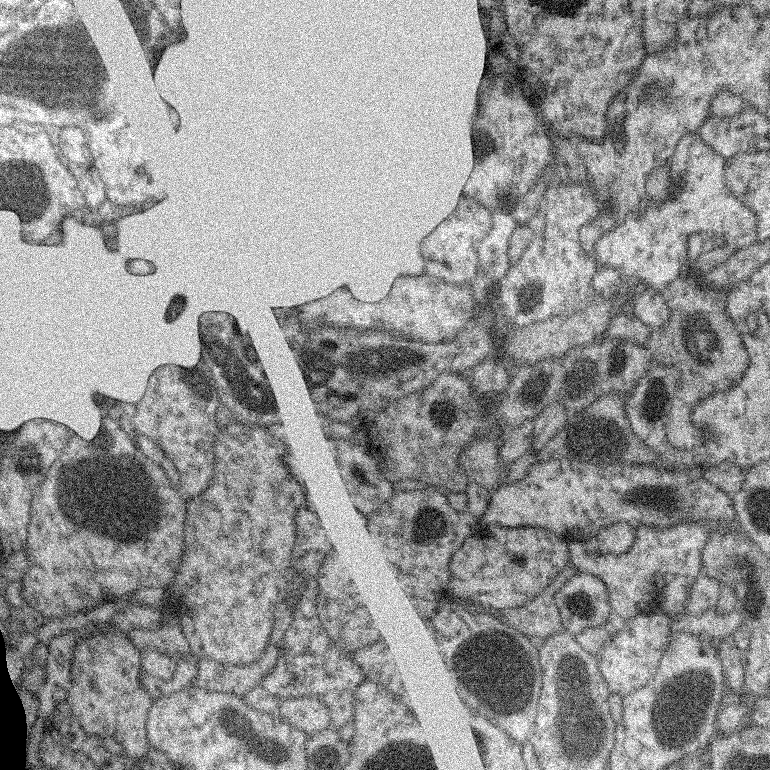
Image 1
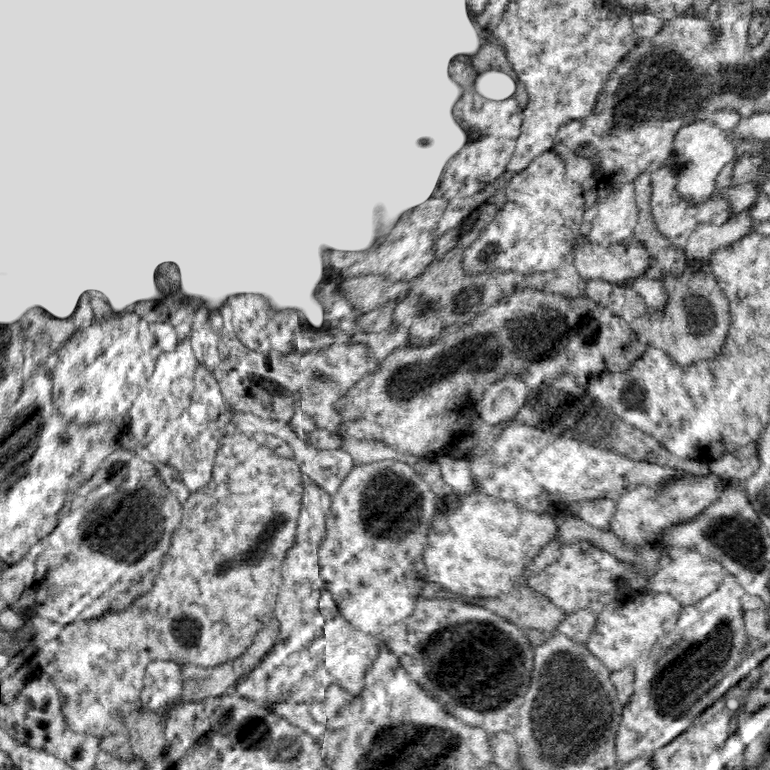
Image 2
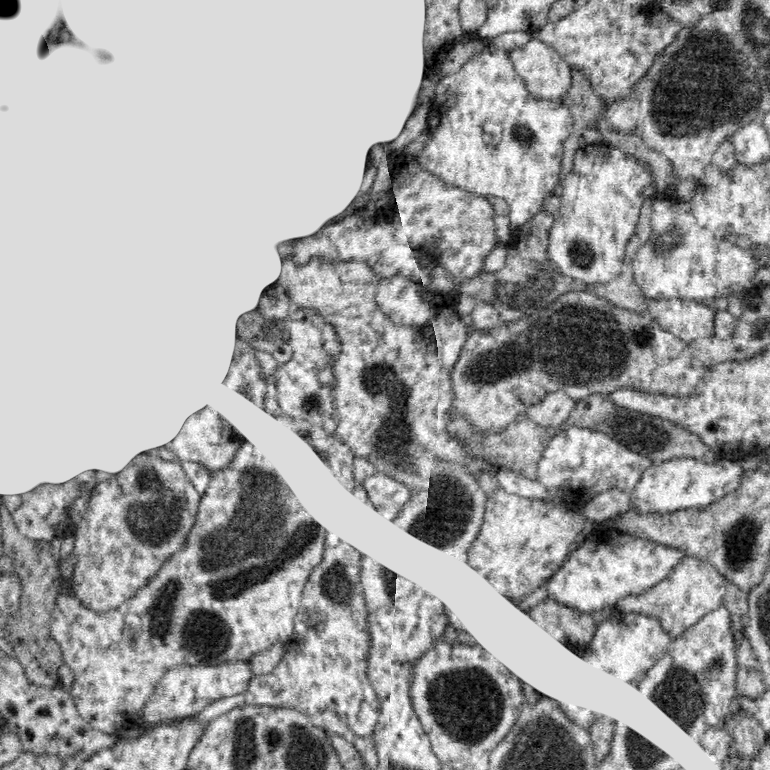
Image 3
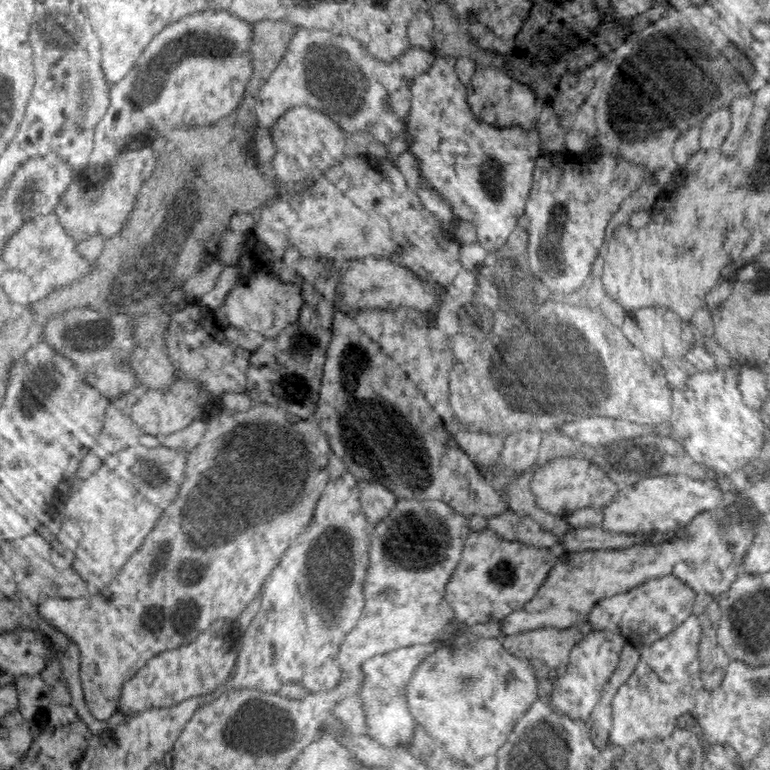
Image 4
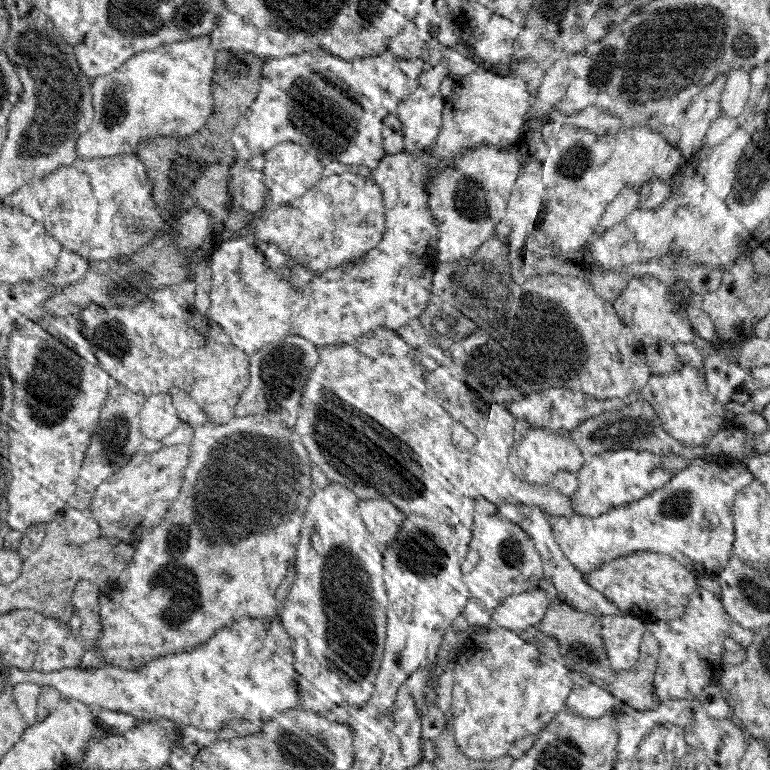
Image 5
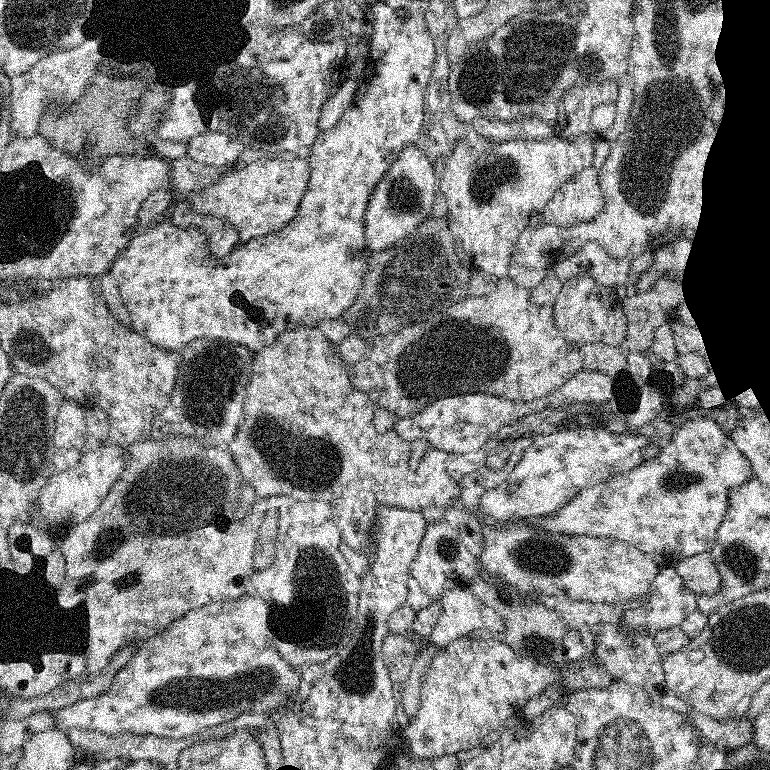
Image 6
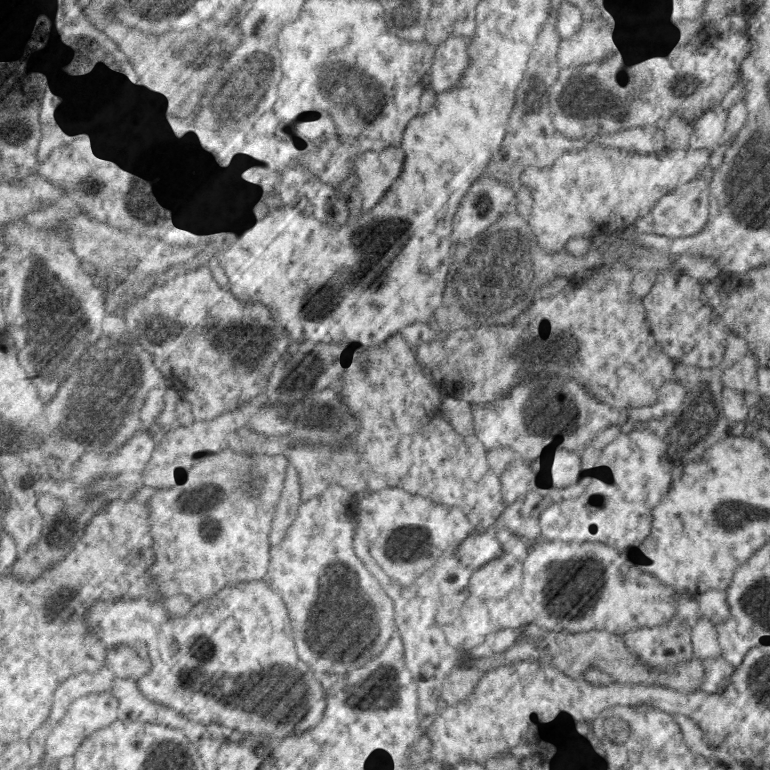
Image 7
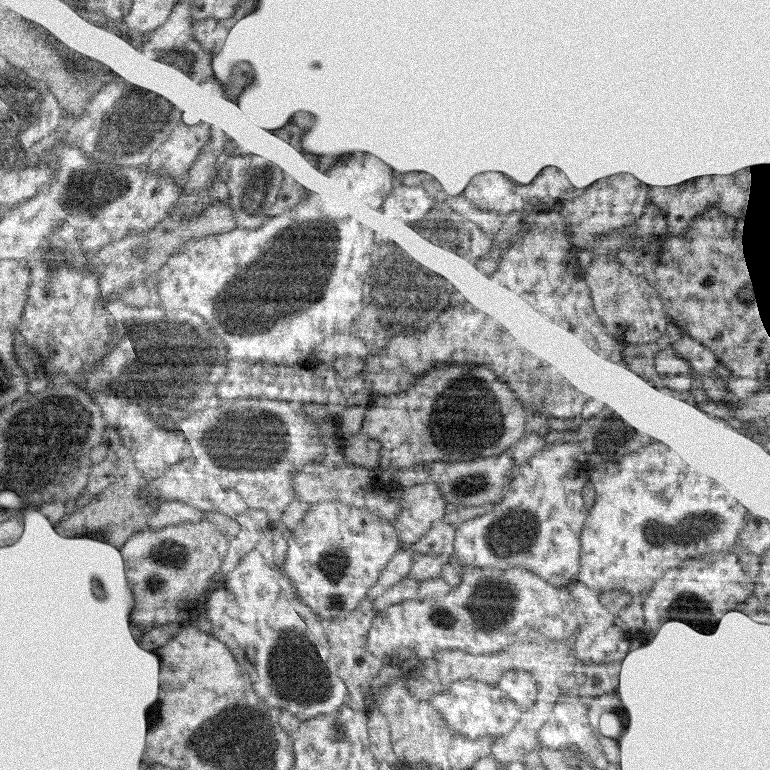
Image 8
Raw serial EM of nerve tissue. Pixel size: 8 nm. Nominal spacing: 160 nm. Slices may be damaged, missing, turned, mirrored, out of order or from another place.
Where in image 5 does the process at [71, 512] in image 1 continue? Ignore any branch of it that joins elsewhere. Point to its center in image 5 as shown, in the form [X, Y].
[132, 501]

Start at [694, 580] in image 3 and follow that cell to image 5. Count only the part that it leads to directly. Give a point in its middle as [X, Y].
[653, 586]

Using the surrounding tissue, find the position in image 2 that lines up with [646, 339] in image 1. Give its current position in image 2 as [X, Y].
[623, 310]

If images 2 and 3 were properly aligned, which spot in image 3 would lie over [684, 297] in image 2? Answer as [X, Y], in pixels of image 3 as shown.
[739, 316]

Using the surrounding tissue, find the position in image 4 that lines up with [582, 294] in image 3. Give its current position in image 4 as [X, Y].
[555, 316]

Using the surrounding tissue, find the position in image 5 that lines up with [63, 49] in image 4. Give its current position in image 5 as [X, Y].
[30, 59]

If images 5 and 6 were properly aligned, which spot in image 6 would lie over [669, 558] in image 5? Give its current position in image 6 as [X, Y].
[634, 548]

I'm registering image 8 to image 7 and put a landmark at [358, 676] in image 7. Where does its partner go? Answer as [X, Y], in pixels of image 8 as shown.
[316, 719]

